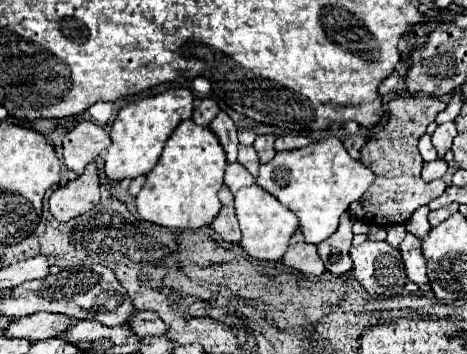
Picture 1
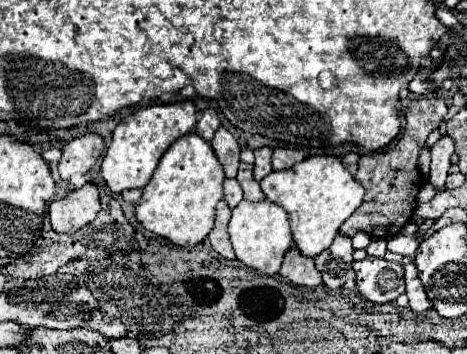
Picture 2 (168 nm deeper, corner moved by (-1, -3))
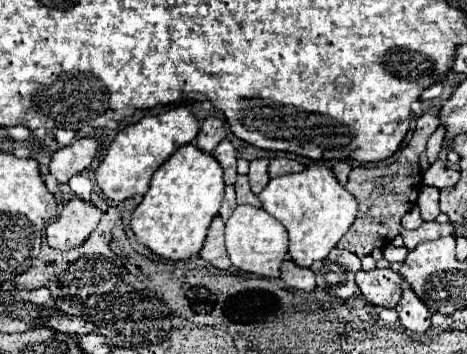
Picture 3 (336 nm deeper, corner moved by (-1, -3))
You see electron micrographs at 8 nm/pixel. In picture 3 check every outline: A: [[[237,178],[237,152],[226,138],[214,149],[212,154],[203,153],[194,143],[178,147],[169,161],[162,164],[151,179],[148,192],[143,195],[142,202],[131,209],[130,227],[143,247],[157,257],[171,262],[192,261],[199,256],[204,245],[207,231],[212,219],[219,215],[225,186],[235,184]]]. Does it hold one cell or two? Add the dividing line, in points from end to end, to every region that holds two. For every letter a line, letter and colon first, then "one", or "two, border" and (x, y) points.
A: two, border (212, 154), (222, 170), (222, 179), (225, 185)

